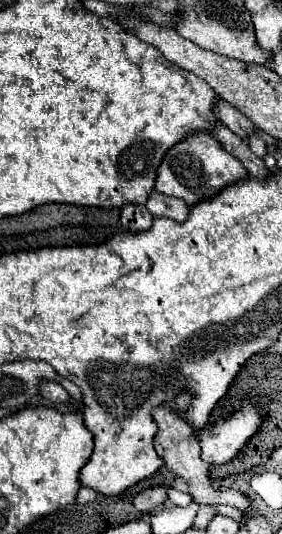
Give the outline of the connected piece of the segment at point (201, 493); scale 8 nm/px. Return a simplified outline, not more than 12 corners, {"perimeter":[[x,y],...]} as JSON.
{"perimeter":[[156,408],[156,452],[190,484],[198,504],[250,504],[238,490],[212,490],[210,464],[190,424]]}

